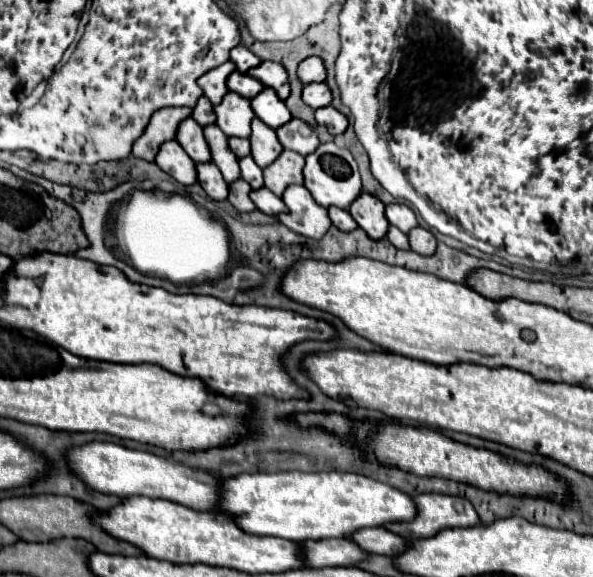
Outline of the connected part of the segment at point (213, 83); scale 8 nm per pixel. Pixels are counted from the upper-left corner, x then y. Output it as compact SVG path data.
M226 61L224 65L204 73L200 79L198 79L198 85L202 87L204 95L212 101L212 105L218 105L222 101L222 97L228 93L228 87L226 87L226 77L234 71L234 63L232 61Z

